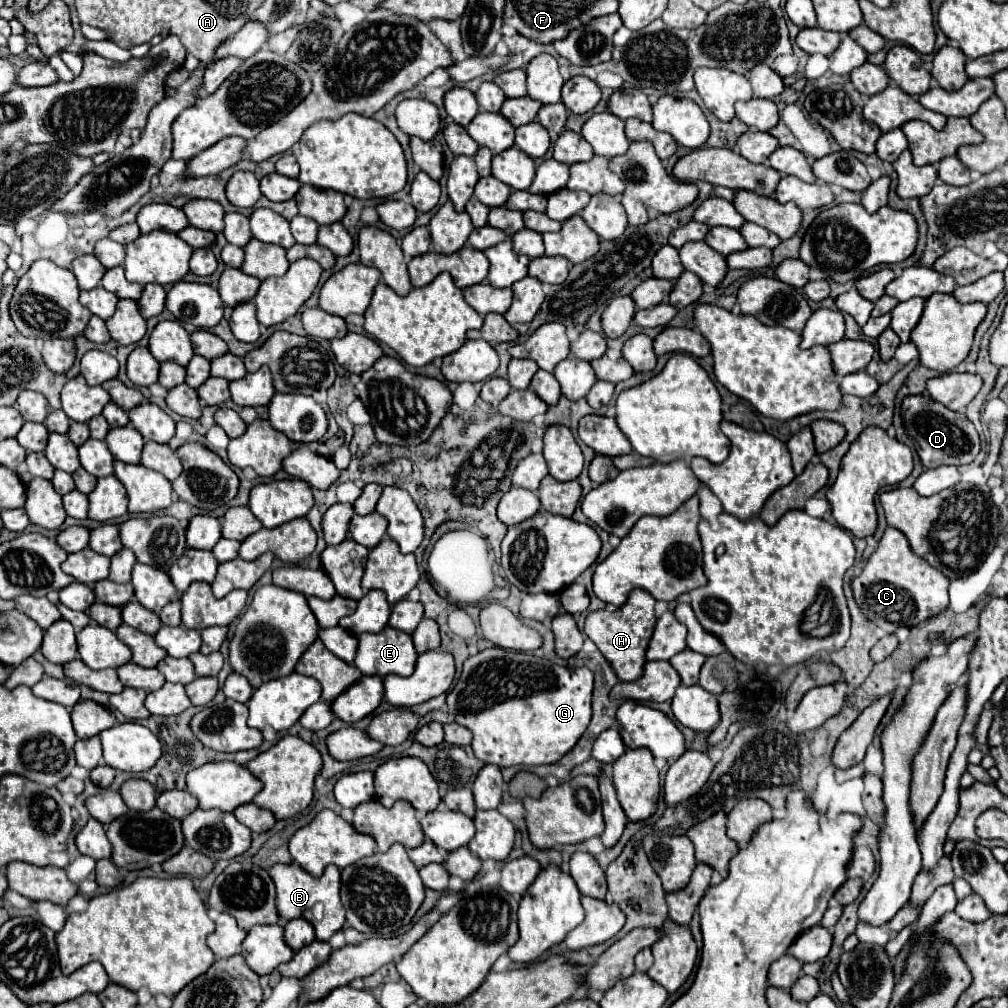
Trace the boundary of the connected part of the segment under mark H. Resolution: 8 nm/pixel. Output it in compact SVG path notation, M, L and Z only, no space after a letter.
M642 588L632 590L630 598L624 606L618 610L596 610L590 612L584 622L586 636L598 646L598 650L606 656L606 660L612 664L616 676L620 680L638 680L642 676L644 664L646 664L646 648L652 638L652 630L656 626L656 614L654 614L656 600Z

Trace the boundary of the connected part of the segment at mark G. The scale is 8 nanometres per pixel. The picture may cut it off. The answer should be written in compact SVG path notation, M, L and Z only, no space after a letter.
M486 648L464 662L458 684L452 692L448 692L448 708L454 722L466 726L474 734L472 750L478 760L496 764L500 768L516 764L556 764L576 746L592 720L592 688L594 674L588 668L566 668L534 654L504 648Z

